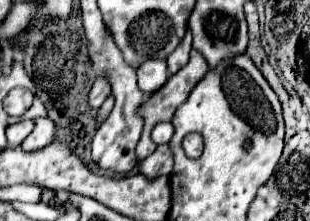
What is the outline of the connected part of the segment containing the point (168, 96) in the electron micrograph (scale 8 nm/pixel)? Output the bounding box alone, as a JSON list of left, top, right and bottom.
[135,50,209,160]

